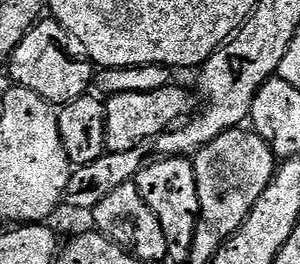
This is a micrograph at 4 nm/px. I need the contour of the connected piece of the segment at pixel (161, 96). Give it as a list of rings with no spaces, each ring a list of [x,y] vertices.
[[[169,86],[162,90],[150,90],[138,94],[118,94],[107,97],[106,149],[110,152],[125,152],[147,145],[152,137],[167,132],[187,121],[193,115],[192,96],[184,88]]]

